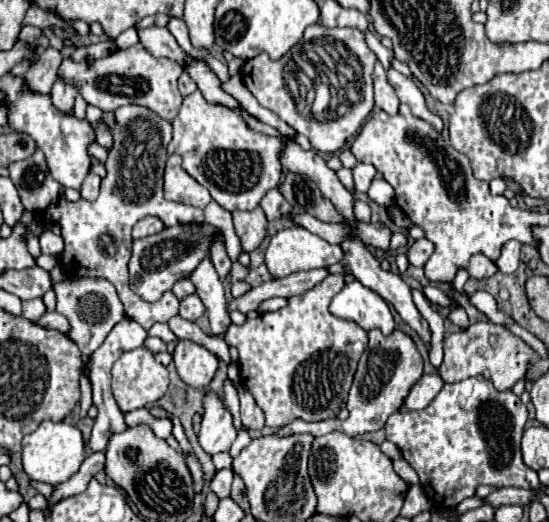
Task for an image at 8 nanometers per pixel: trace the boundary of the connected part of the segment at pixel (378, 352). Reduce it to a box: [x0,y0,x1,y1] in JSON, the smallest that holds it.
[276,330,424,436]

